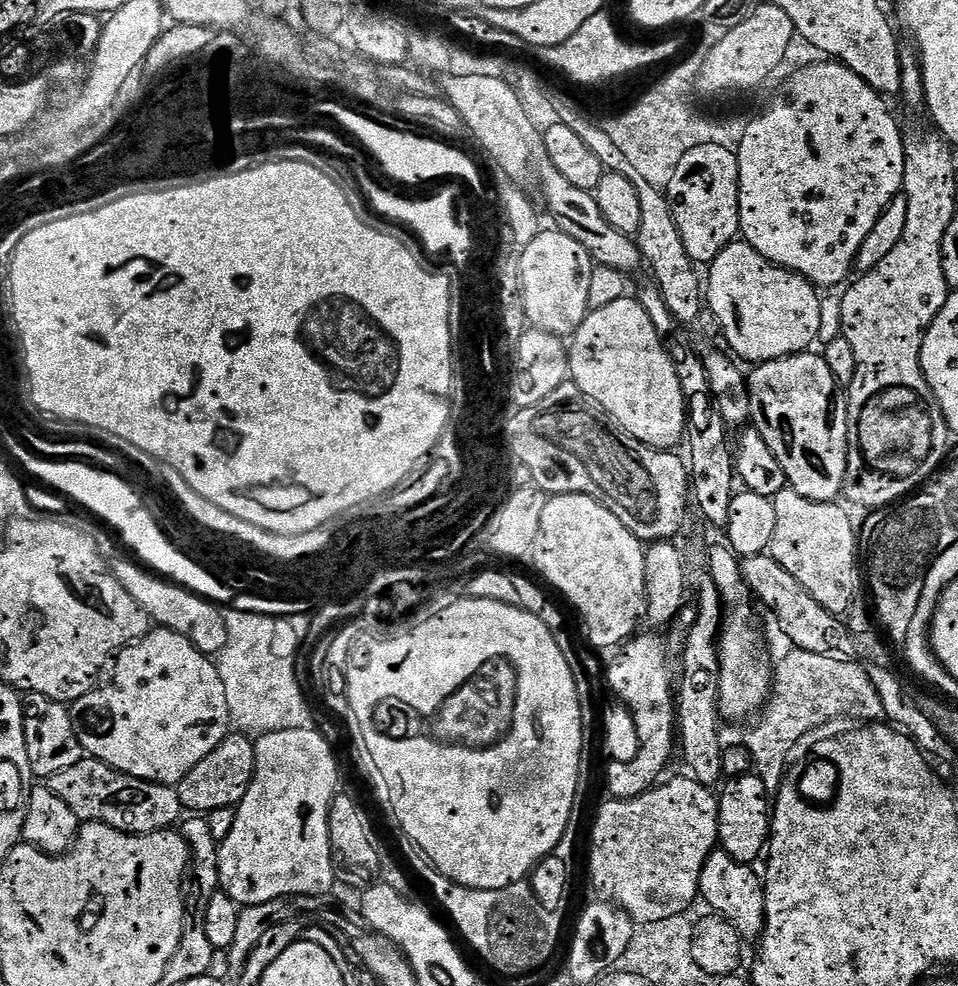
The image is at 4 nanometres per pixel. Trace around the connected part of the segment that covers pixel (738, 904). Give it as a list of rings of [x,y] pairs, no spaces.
[[[717,850],[706,858],[706,866],[700,879],[700,896],[710,902],[715,915],[724,917],[738,930],[741,941],[759,941],[764,930],[764,882],[755,867],[734,862],[730,854]]]

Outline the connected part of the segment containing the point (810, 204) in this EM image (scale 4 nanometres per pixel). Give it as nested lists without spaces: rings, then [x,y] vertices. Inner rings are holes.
[[[832,58],[821,59],[821,64],[808,64],[805,68],[800,68],[784,85],[780,88],[780,93],[773,98],[768,104],[768,109],[761,116],[756,116],[753,120],[747,121],[748,129],[746,134],[740,140],[738,147],[735,149],[736,161],[738,162],[738,206],[740,207],[740,236],[743,243],[754,246],[754,250],[758,250],[758,254],[762,254],[762,258],[766,258],[770,263],[776,264],[779,268],[785,268],[791,272],[797,272],[799,276],[804,276],[811,284],[816,285],[820,290],[832,290],[835,284],[843,285],[849,279],[848,275],[853,275],[856,266],[856,255],[862,246],[862,242],[866,242],[866,234],[870,234],[870,230],[874,230],[874,222],[878,222],[878,218],[886,210],[886,206],[890,206],[890,202],[895,196],[901,195],[904,187],[904,138],[905,133],[900,132],[900,128],[896,125],[896,120],[892,117],[892,112],[888,109],[889,101],[880,93],[874,91],[861,76],[854,74],[854,70],[850,70],[846,65],[837,62]]]

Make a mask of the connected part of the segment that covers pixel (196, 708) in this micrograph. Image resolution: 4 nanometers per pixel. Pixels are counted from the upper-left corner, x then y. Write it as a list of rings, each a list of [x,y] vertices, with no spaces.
[[[157,627],[155,630],[149,631],[143,640],[137,640],[135,644],[122,649],[114,661],[115,668],[116,673],[112,676],[112,685],[101,696],[93,694],[87,697],[86,705],[88,704],[89,710],[100,721],[90,725],[89,728],[81,727],[79,729],[80,741],[85,753],[91,759],[101,760],[106,766],[110,766],[127,776],[133,776],[139,780],[149,780],[155,784],[179,785],[180,780],[186,778],[186,774],[190,774],[190,770],[194,770],[194,766],[198,766],[198,762],[202,762],[202,758],[206,758],[206,754],[214,751],[228,737],[230,729],[233,727],[234,721],[230,714],[230,706],[226,702],[226,686],[222,686],[219,667],[203,652],[199,652],[182,634],[172,632],[169,628]]]

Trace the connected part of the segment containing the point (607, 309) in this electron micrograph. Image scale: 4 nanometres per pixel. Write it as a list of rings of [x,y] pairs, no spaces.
[[[625,298],[618,302],[610,302],[610,306],[602,306],[602,310],[589,311],[588,316],[582,322],[582,326],[578,326],[570,337],[570,343],[568,344],[568,375],[571,383],[576,384],[578,390],[582,390],[582,394],[586,394],[594,402],[598,402],[598,406],[602,406],[607,410],[609,416],[613,416],[621,428],[625,428],[634,438],[638,438],[638,442],[648,444],[651,448],[672,450],[677,447],[675,444],[679,440],[681,442],[685,439],[688,427],[688,406],[684,401],[683,388],[679,385],[675,364],[668,356],[665,341],[662,339],[658,329],[656,329],[654,322],[651,321],[650,314],[647,313],[636,298]]]

